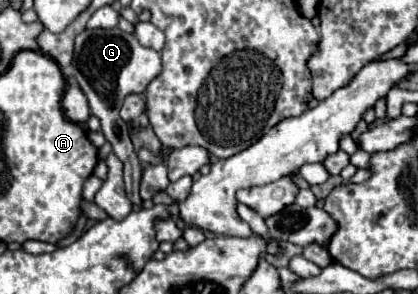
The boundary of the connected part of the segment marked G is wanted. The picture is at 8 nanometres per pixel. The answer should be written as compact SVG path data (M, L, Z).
M85 29L75 39L75 57L73 57L73 77L81 85L91 113L101 121L101 131L105 139L113 145L113 153L123 161L123 177L127 197L133 205L143 207L139 197L141 165L131 143L129 125L119 117L121 103L131 93L143 93L147 85L161 73L161 57L157 51L139 45L135 35L123 33L121 29Z

